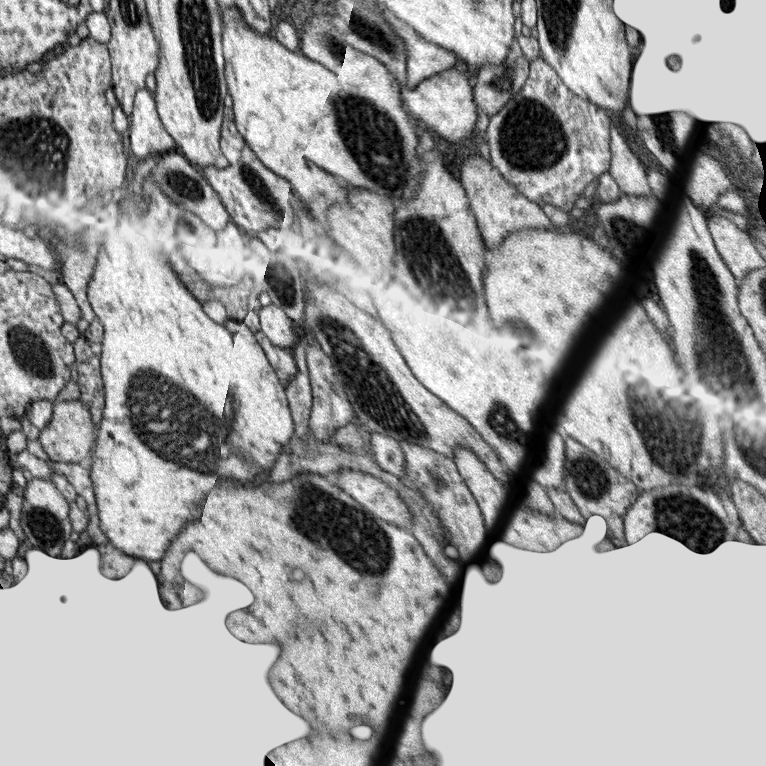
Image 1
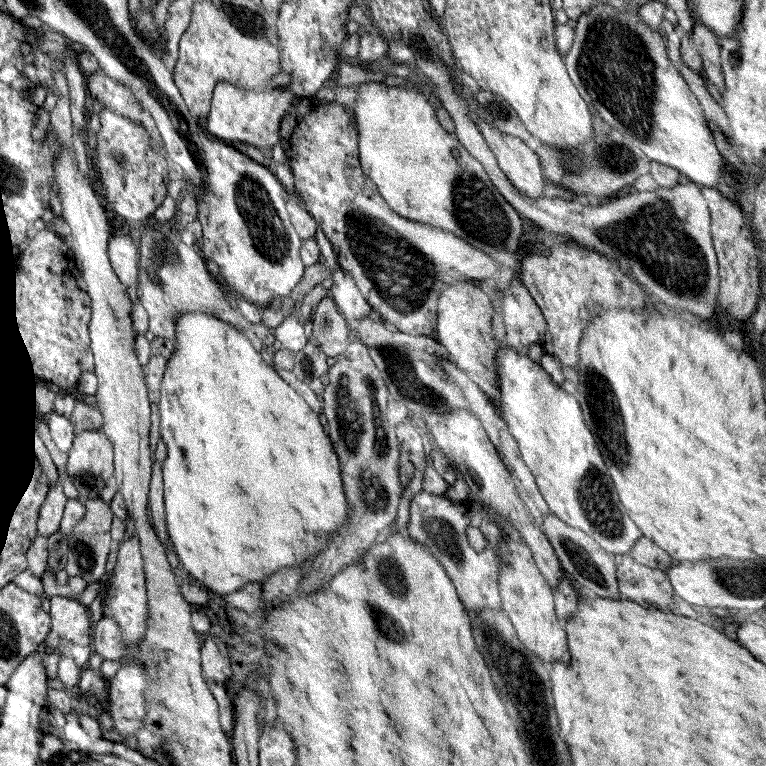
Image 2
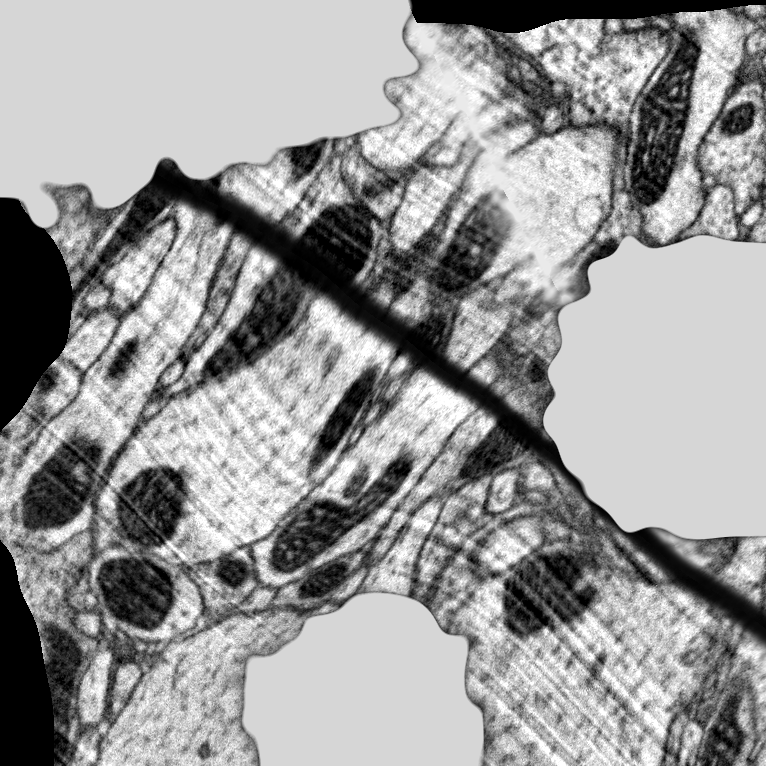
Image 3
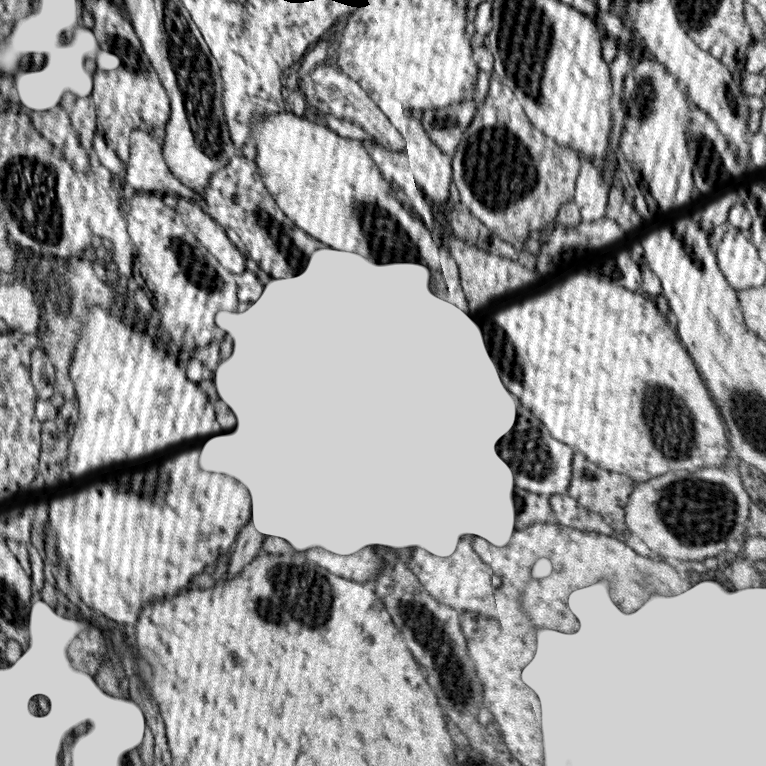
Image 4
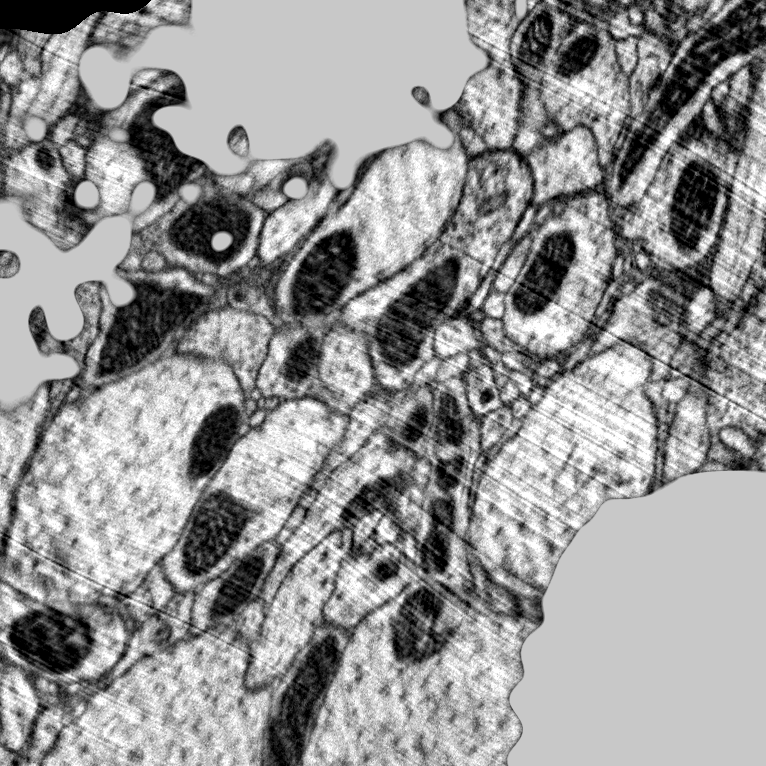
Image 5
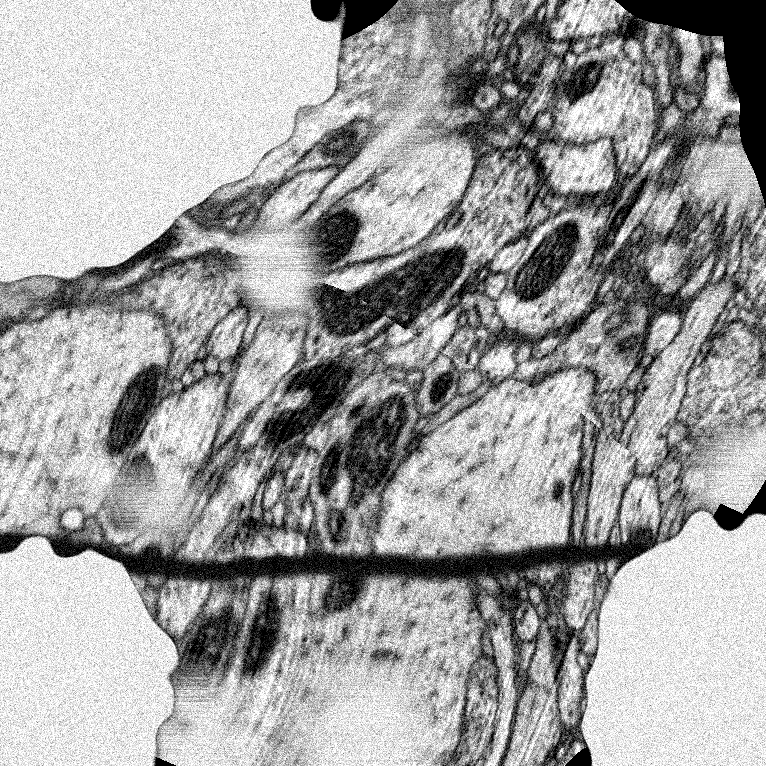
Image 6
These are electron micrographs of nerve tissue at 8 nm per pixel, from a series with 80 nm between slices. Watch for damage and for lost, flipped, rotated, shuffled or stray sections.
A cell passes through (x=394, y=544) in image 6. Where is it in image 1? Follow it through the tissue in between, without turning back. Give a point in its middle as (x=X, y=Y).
(x=183, y=423)

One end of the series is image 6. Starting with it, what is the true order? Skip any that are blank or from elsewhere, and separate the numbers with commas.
6, 2, 5, 4, 3, 1

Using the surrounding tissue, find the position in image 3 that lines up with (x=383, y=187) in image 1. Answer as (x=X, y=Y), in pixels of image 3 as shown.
(x=475, y=274)

